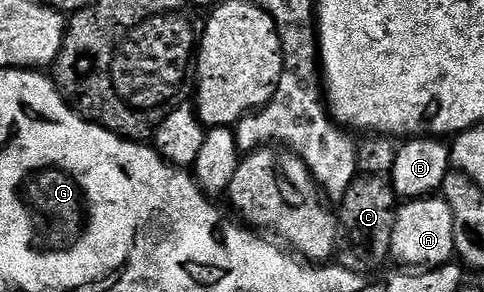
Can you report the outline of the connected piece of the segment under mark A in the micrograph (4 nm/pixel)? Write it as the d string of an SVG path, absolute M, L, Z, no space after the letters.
M430 196L406 201L398 205L396 216L389 249L394 263L402 262L405 268L440 268L454 261L455 220L444 198Z

